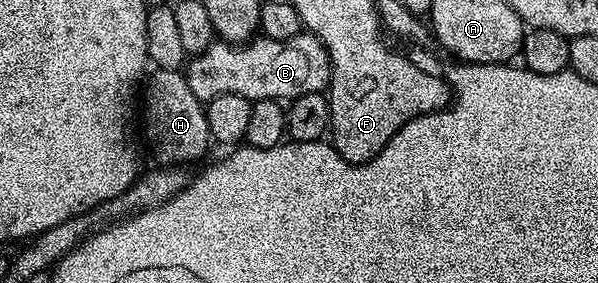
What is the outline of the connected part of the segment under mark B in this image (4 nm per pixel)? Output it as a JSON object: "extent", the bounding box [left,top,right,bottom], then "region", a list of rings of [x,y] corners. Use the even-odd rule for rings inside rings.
{"extent":[187,32,331,104],"region":[[[302,32],[291,40],[271,40],[264,36],[254,37],[244,44],[234,44],[214,40],[205,53],[198,54],[187,66],[187,77],[191,91],[204,104],[215,96],[224,94],[238,94],[253,102],[275,98],[278,100],[292,100],[304,94],[319,94],[328,87],[331,67],[327,48],[311,33]]]}

